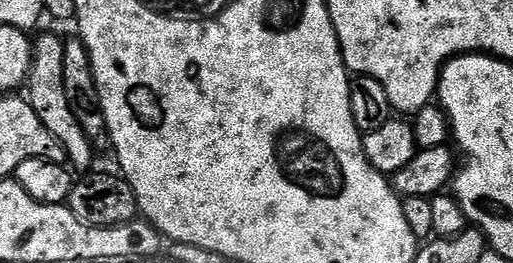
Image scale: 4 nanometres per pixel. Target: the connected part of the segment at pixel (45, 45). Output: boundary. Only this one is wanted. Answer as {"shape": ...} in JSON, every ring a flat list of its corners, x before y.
{"shape":[[39,34,35,35,37,38,32,42,32,67,26,79,26,97,34,112,38,112,38,120,46,124,50,136,54,136,56,143,64,150,64,158,77,171,78,169,84,170,80,172,91,171,94,147,86,132,82,132,82,124,78,124,78,116,74,116,74,112,70,109,70,100,66,100,66,84,62,80,64,57,66,57,65,39,59,38,56,34]]}

